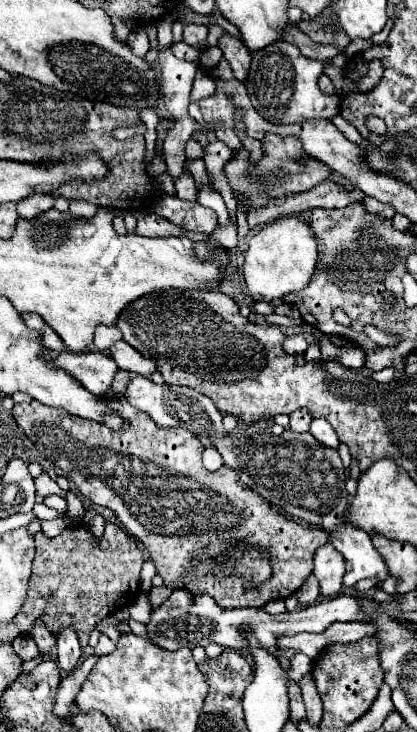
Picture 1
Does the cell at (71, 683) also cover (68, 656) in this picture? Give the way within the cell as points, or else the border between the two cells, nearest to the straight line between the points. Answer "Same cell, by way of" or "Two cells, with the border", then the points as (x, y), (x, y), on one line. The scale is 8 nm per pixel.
Two cells, with the border (63, 675), (70, 674), (71, 671), (74, 671), (77, 668), (77, 665), (80, 663), (80, 661)

